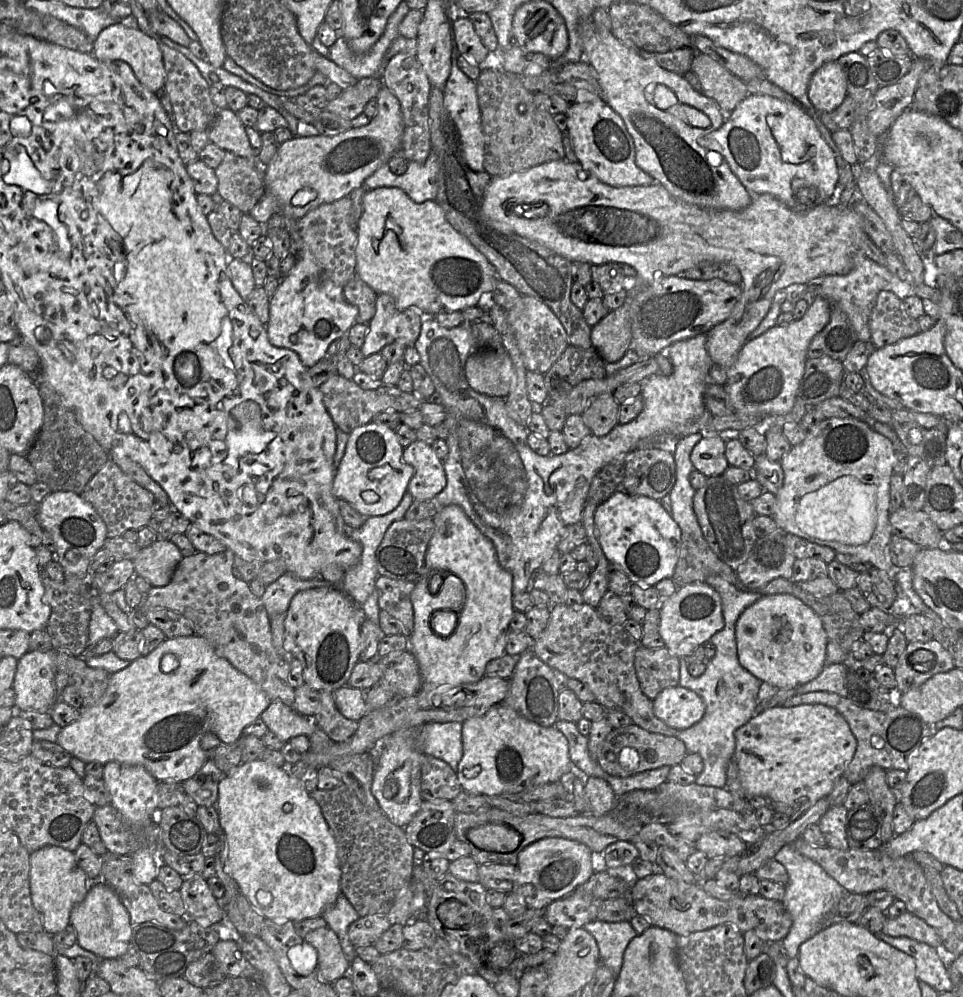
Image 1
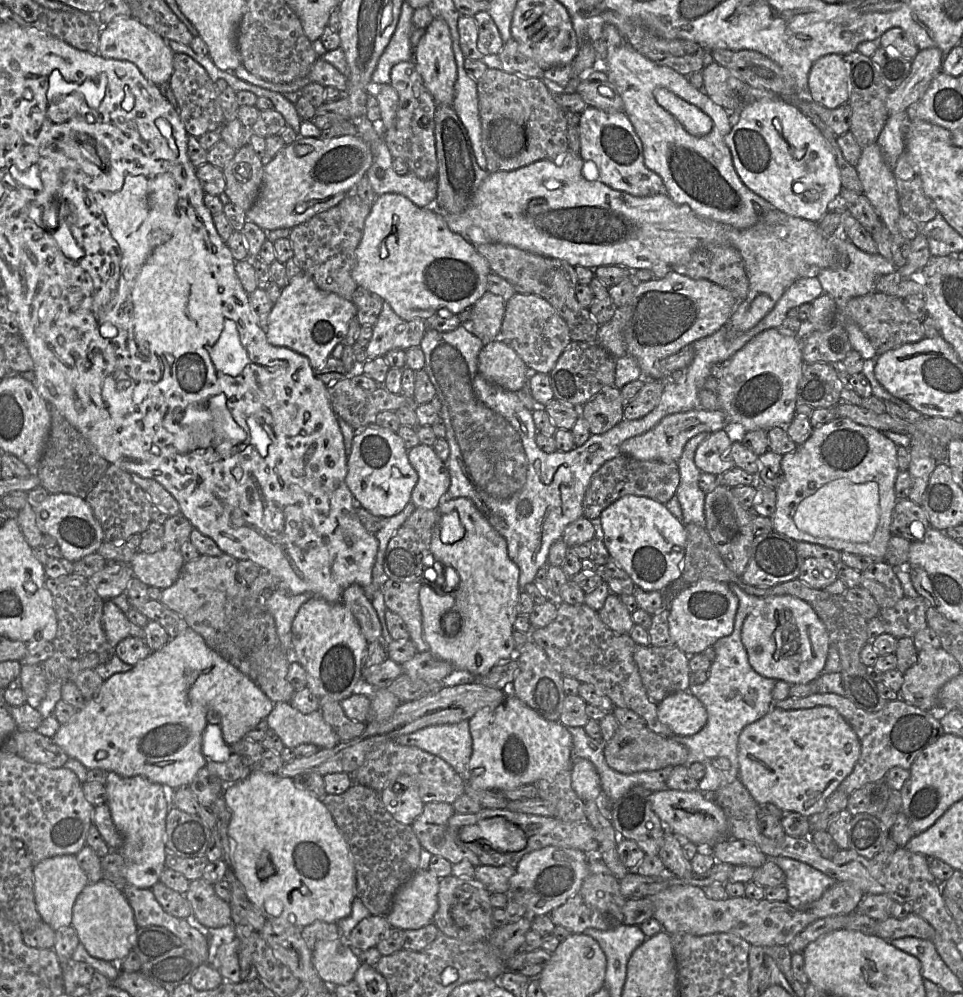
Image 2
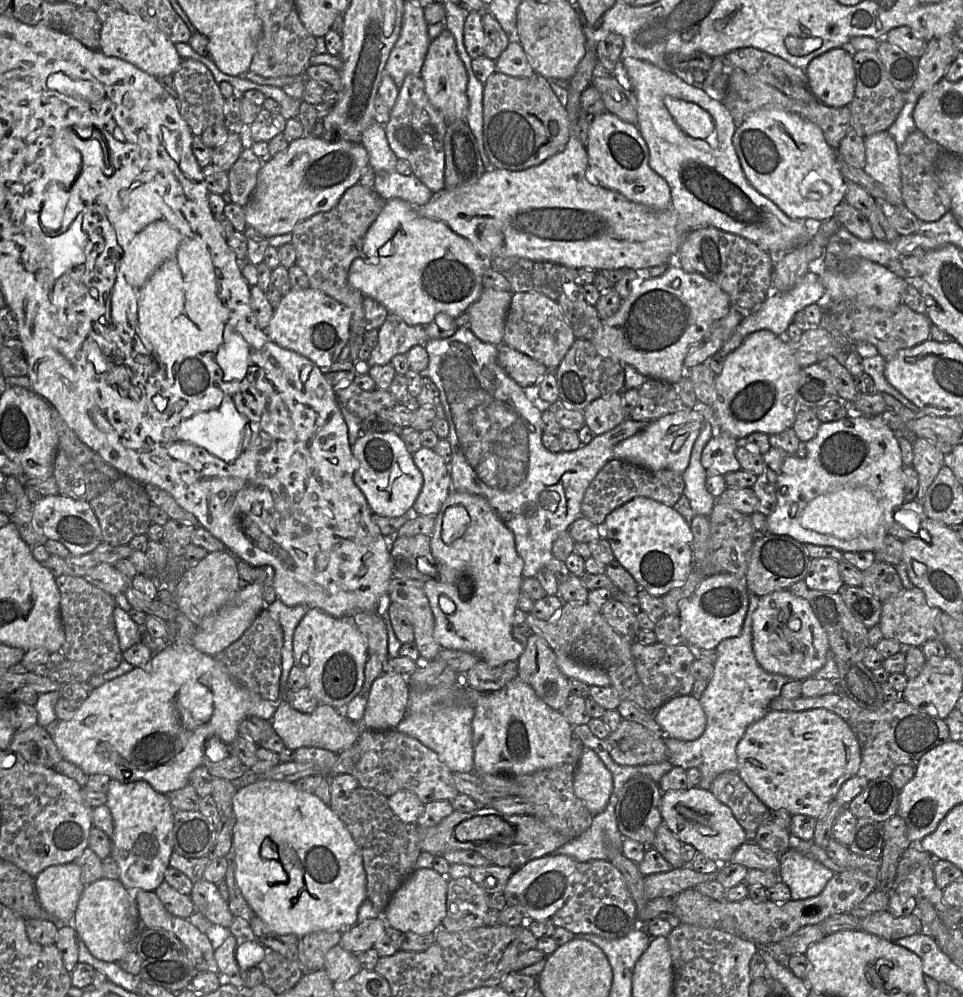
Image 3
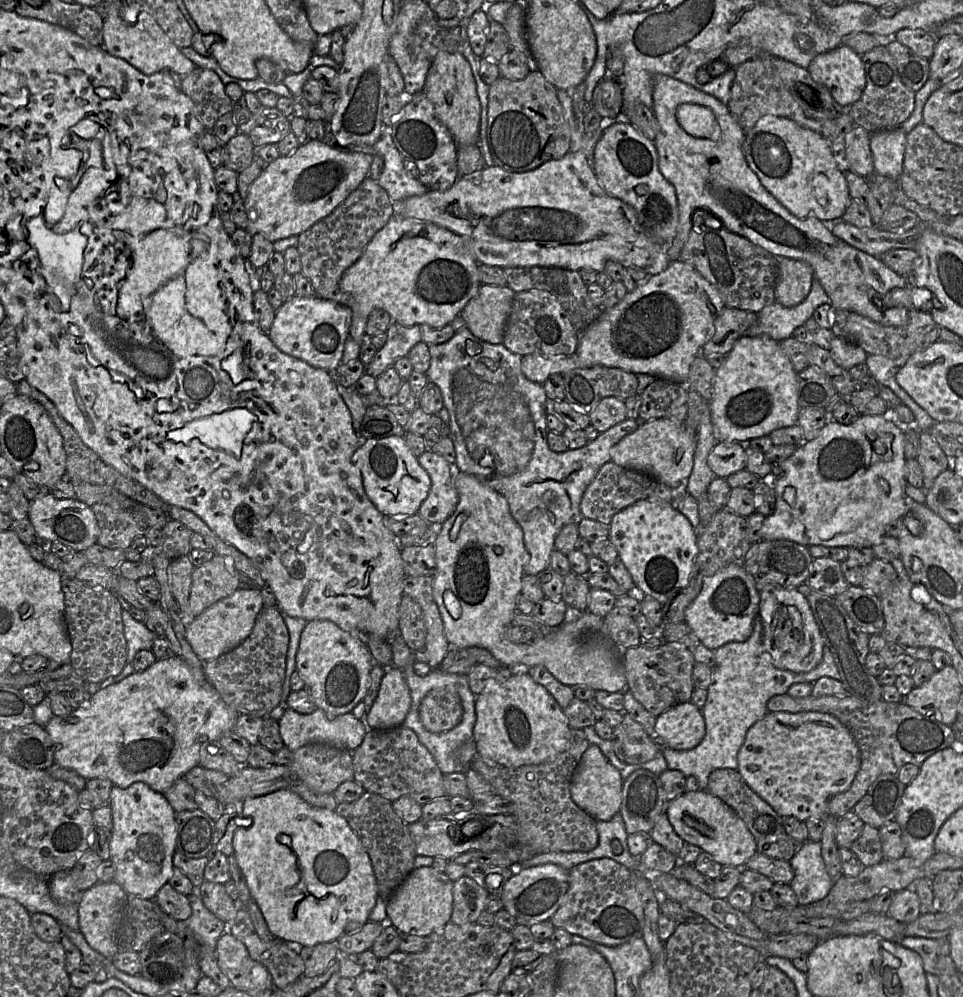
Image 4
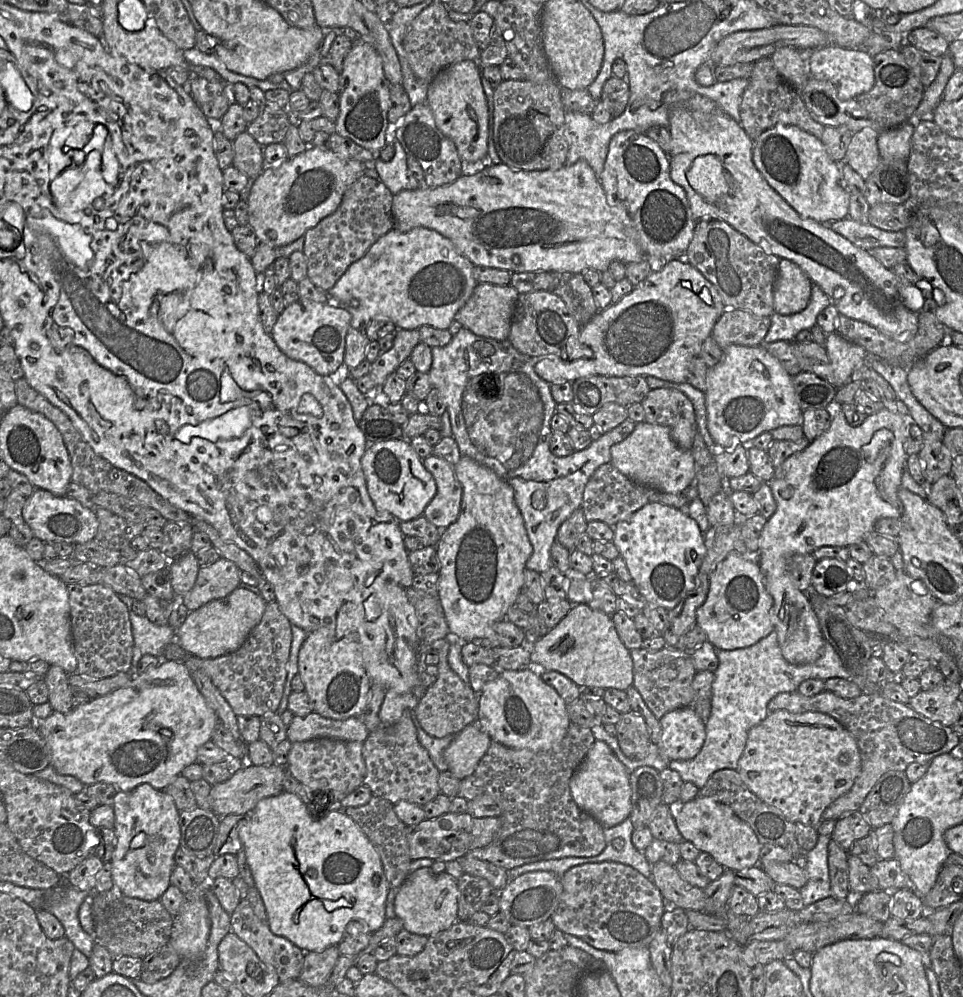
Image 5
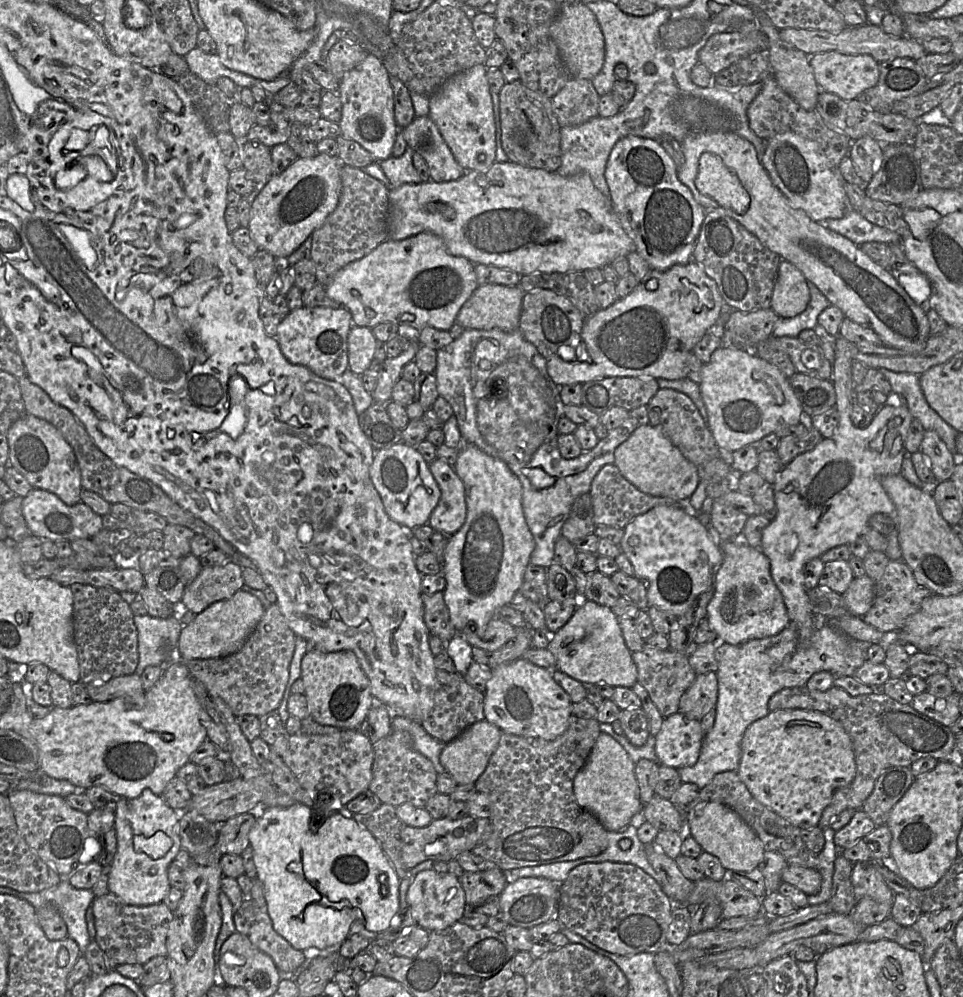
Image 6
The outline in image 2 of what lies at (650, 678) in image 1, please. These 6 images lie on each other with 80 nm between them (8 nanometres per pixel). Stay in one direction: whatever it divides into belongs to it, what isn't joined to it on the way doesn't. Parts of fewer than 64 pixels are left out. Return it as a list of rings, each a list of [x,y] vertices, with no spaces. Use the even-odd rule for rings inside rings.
[[[636,644],[633,654],[646,694],[655,704],[670,694],[688,691],[690,656],[679,648]]]

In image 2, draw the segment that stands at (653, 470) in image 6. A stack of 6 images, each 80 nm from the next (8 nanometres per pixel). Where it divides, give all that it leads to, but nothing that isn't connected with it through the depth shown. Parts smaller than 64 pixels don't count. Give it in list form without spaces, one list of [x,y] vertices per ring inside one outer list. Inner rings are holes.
[[[699,407],[687,412],[670,414],[665,416],[649,431],[625,440],[620,446],[620,451],[623,455],[629,455],[639,460],[677,463],[685,444],[692,437],[702,432],[714,433],[724,429],[727,424],[727,417],[721,410],[711,411]]]

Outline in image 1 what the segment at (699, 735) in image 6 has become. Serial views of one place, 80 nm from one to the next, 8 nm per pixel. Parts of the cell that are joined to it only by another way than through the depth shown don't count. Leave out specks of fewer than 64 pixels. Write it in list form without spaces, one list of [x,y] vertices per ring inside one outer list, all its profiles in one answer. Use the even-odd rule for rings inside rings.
[[[676,686],[664,689],[653,700],[653,710],[667,726],[685,730],[701,721],[706,705],[694,691]]]

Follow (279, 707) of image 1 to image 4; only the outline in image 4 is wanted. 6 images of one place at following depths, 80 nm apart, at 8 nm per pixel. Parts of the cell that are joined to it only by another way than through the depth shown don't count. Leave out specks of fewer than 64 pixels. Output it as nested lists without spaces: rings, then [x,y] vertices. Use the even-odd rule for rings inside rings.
[[[286,707],[282,717],[278,720],[278,724],[283,743],[292,752],[310,743],[324,743],[353,751],[361,744],[369,730],[366,723],[354,717],[351,712],[337,716],[326,714],[320,708],[315,709],[310,714],[301,714]]]

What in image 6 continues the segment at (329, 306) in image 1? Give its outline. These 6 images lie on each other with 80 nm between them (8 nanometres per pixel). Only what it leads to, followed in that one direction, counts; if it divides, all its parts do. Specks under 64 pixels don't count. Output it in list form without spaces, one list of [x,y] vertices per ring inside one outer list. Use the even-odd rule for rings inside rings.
[[[303,306],[291,310],[281,320],[275,338],[290,363],[305,366],[319,377],[336,381],[349,369],[348,334],[352,326],[352,315],[345,307]]]

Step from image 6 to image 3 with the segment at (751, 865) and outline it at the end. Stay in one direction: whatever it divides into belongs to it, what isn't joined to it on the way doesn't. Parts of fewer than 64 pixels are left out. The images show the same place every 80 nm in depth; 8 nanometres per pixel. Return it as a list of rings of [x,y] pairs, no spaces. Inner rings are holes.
[[[690,787],[684,791],[667,791],[662,795],[660,810],[662,822],[683,844],[692,845],[698,852],[720,864],[729,863],[738,847],[748,841],[746,831],[735,819],[731,809],[721,803],[710,790]]]

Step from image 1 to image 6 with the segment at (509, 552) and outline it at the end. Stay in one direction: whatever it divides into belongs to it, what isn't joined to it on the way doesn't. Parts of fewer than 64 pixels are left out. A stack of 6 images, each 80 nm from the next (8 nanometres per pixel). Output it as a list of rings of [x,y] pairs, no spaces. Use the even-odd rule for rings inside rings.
[[[497,328],[465,329],[460,337],[437,350],[434,375],[439,395],[453,409],[463,442],[474,444],[486,454],[503,460],[518,477],[522,487],[523,514],[535,541],[530,564],[548,569],[553,564],[555,542],[561,536],[561,528],[573,502],[590,491],[594,477],[604,465],[614,463],[615,449],[629,438],[638,423],[629,417],[619,427],[608,431],[607,436],[600,439],[593,449],[573,459],[563,458],[557,444],[557,424],[564,416],[565,404],[559,395],[560,387],[547,373],[546,364],[547,359],[524,338],[519,329],[508,332]]]

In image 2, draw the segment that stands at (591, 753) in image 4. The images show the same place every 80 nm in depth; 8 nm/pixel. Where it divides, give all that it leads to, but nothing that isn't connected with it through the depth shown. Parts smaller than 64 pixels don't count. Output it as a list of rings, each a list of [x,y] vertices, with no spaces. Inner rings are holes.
[[[574,758],[571,765],[572,788],[585,801],[595,801],[602,792],[600,777],[594,764],[584,758]]]

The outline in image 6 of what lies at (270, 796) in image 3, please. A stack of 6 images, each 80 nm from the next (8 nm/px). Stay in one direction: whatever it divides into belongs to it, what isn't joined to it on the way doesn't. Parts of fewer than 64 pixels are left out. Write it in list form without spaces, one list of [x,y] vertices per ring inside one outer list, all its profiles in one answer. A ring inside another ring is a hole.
[[[295,803],[289,807],[269,807],[262,812],[249,832],[249,843],[253,848],[253,860],[256,866],[257,878],[263,884],[267,912],[271,918],[273,929],[297,950],[316,948],[320,951],[341,944],[349,935],[351,925],[356,921],[363,921],[368,932],[380,933],[390,926],[401,923],[399,914],[399,887],[401,879],[388,861],[380,844],[375,837],[364,827],[360,826],[352,817],[348,818],[340,812],[326,813],[315,812],[302,803]]]

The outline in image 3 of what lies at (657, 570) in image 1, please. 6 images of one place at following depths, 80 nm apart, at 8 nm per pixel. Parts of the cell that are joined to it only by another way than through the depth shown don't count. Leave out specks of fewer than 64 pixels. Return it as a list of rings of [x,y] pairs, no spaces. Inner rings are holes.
[[[636,497],[614,509],[602,525],[603,537],[611,546],[615,559],[630,573],[640,589],[651,596],[663,597],[686,581],[692,571],[693,534],[689,524],[673,508],[646,497]]]

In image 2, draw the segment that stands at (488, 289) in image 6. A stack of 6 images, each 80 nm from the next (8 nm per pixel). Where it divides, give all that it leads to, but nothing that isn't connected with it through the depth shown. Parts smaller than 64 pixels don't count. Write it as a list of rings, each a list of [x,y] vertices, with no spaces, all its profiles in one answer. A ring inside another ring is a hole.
[[[486,291],[470,308],[472,333],[480,338],[483,343],[500,339],[505,307],[506,302],[501,296]]]

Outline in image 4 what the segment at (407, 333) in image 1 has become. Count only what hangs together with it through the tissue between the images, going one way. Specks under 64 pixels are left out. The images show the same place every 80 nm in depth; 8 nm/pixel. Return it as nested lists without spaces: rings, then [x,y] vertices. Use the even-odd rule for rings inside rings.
[[[392,322],[386,334],[385,345],[376,352],[365,371],[366,374],[370,374],[374,378],[377,378],[389,367],[394,366],[398,359],[407,357],[412,347],[422,341],[420,325],[405,327]]]

